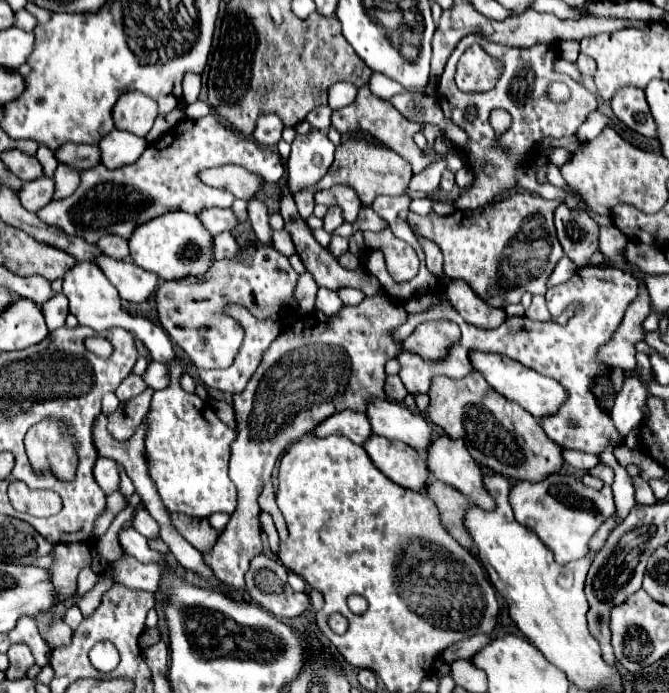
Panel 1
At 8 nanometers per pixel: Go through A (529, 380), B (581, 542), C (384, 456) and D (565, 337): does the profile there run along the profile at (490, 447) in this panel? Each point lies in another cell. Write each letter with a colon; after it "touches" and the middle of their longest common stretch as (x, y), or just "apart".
A: touches (505, 396)
B: touches (539, 480)
C: apart
D: touches (449, 378)

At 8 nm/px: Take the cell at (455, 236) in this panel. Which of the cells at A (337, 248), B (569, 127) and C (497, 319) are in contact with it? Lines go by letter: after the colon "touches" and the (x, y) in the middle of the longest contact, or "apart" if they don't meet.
A: apart
B: touches (476, 208)
C: touches (476, 294)

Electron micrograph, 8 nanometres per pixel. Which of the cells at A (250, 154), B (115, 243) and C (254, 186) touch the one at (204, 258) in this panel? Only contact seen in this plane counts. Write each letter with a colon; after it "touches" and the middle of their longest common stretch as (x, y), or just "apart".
A: touches (160, 217)
B: touches (128, 249)
C: apart

